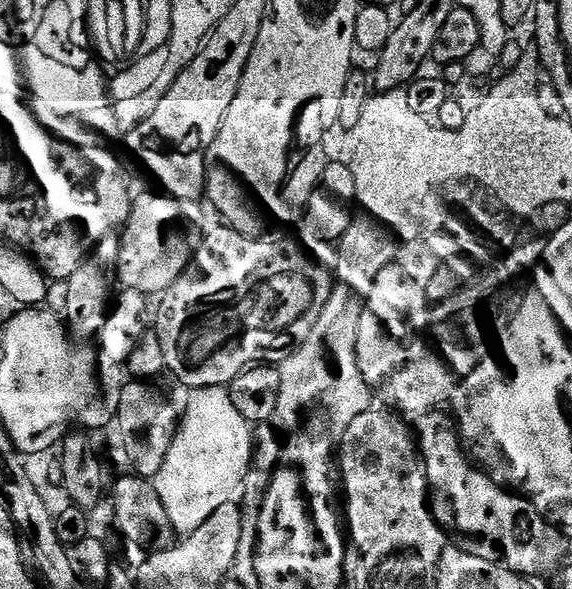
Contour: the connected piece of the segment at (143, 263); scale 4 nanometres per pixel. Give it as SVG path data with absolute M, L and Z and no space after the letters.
M144 192L141 196L139 193L133 199L132 212L129 214L128 223L124 225L120 236L119 283L124 288L149 294L163 294L182 275L188 263L192 261L196 247L200 244L206 231L204 212L199 208L201 205L197 201L179 200L176 196L156 192Z

